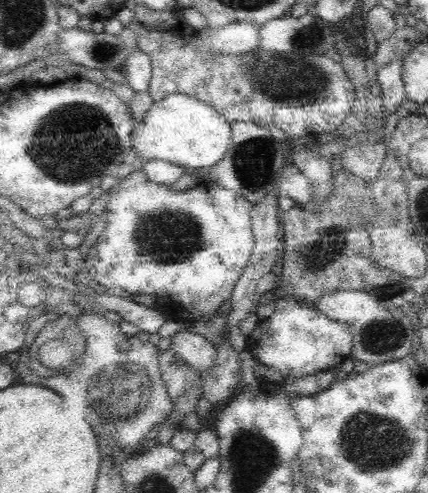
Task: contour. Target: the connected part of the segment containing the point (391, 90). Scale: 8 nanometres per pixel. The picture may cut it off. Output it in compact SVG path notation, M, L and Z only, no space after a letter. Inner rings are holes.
M396 57L386 66L377 69L377 81L382 87L382 97L384 97L384 111L386 118L396 111L400 102L406 98L404 77L404 67L402 67L402 57Z

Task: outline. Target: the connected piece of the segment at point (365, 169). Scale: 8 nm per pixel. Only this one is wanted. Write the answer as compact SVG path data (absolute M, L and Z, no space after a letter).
M386 140L376 144L360 144L345 148L341 163L344 170L372 183L380 172L382 163L387 155Z

